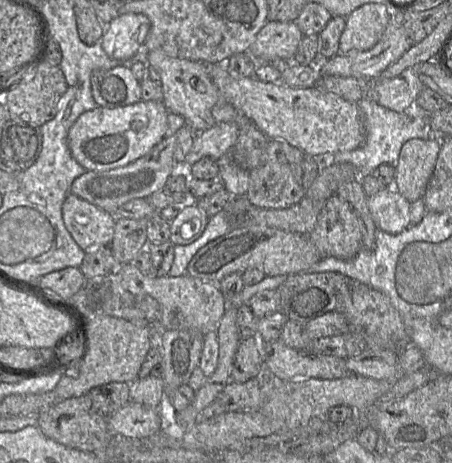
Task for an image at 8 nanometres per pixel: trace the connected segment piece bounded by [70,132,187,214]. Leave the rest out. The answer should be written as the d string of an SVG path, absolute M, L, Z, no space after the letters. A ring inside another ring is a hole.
M177 132L164 137L147 154L126 166L106 171L86 171L74 179L70 192L89 203L113 214L126 202L136 198L147 198L165 187L170 175L176 170L186 170L186 165L179 165L174 159Z

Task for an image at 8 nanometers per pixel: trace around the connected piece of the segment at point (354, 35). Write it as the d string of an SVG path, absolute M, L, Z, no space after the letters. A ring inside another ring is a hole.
M387 3L366 4L354 10L346 17L346 27L339 42L339 53L371 49L384 33L391 10Z

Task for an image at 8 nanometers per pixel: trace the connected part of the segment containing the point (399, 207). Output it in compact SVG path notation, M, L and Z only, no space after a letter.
M386 188L368 198L368 206L377 229L389 234L398 234L411 226L411 203L400 193L391 193Z

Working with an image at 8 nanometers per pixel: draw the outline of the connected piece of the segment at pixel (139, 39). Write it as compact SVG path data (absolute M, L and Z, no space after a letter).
M118 14L105 26L102 48L113 59L130 59L144 49L150 27L150 20L143 14Z

